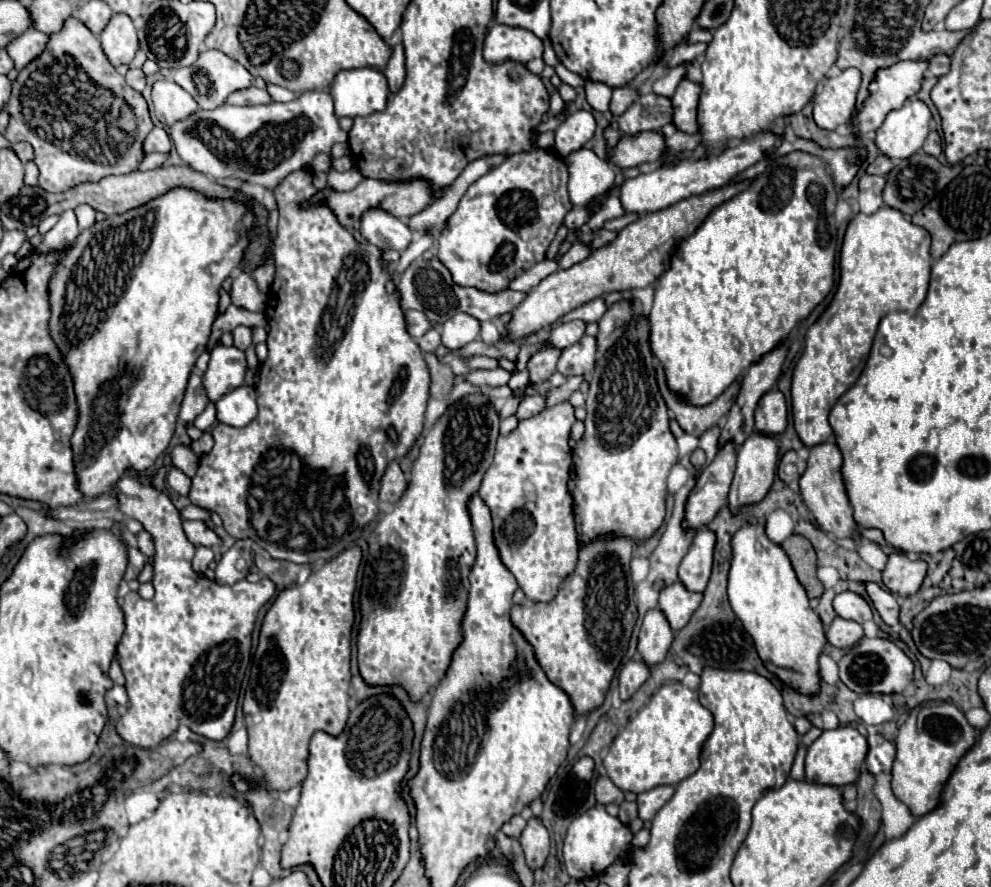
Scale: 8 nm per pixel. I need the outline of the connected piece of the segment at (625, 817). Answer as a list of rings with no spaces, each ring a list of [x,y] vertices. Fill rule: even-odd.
[[[625,800],[625,802],[619,806],[619,820],[621,820],[623,824],[629,824],[633,818],[637,818],[637,804]]]

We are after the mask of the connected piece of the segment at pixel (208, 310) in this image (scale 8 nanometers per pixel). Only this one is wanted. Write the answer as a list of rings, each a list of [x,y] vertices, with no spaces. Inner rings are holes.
[[[171,188],[169,192],[149,200],[147,204],[127,210],[125,214],[115,214],[115,216],[107,216],[101,222],[95,222],[91,228],[83,230],[77,240],[67,248],[67,260],[63,260],[63,264],[59,264],[59,268],[55,270],[55,276],[51,278],[49,284],[49,300],[51,300],[51,320],[49,320],[49,328],[51,328],[51,336],[53,340],[59,344],[59,350],[63,352],[63,358],[67,360],[67,366],[71,368],[71,374],[75,376],[75,394],[79,400],[79,424],[75,430],[75,436],[71,438],[73,442],[73,452],[75,452],[75,470],[79,472],[79,488],[83,488],[83,492],[87,492],[89,498],[97,498],[99,494],[107,492],[107,488],[111,488],[111,484],[115,484],[115,480],[119,480],[125,472],[125,468],[135,468],[135,470],[147,470],[155,464],[157,456],[169,446],[173,430],[175,430],[175,422],[177,422],[177,414],[179,414],[179,406],[187,388],[187,380],[189,374],[199,358],[199,354],[205,350],[209,336],[211,336],[211,328],[213,322],[219,316],[219,290],[225,278],[231,276],[231,272],[235,268],[239,268],[243,254],[249,246],[249,232],[255,226],[255,212],[249,210],[247,202],[239,202],[239,200],[215,200],[215,198],[207,198],[205,194],[191,190],[191,188]],[[141,380],[143,388],[131,388],[135,382]]]

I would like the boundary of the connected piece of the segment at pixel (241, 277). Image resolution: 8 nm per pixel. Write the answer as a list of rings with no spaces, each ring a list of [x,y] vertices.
[[[239,272],[233,278],[231,300],[235,306],[241,306],[241,308],[251,310],[251,312],[265,310],[265,294],[259,290],[255,276],[251,272]]]

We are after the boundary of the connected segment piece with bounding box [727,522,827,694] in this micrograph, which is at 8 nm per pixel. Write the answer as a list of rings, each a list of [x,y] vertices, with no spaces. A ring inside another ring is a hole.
[[[763,522],[743,526],[733,534],[727,594],[735,616],[753,636],[767,670],[801,694],[817,694],[817,660],[827,644],[823,624],[811,610],[805,588],[799,584],[785,550],[767,538]]]

